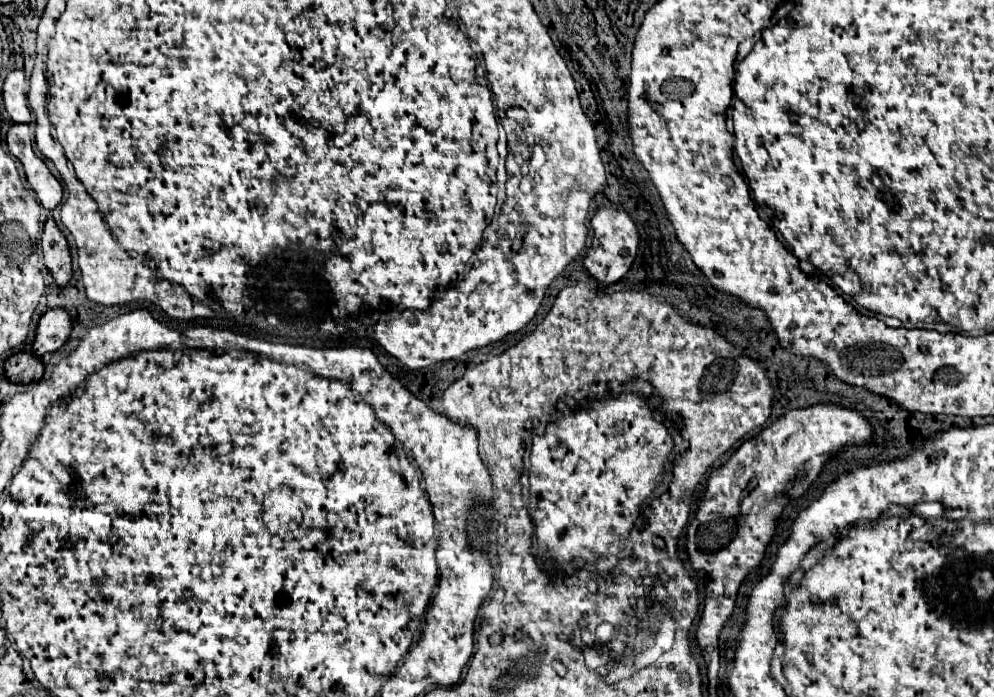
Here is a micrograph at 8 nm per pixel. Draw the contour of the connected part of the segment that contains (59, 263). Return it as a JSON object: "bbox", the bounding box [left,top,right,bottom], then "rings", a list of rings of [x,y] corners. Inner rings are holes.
{"bbox":[41,218,73,288],"rings":[[[49,218],[47,224],[45,224],[41,248],[43,248],[45,268],[53,276],[55,284],[59,288],[65,288],[71,280],[71,274],[73,274],[71,272],[71,256],[69,256],[67,240],[61,234],[61,230],[57,228],[57,224],[53,222],[53,218]]]}

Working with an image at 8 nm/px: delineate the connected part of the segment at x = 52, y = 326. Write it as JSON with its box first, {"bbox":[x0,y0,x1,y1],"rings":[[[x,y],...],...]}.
{"bbox":[31,308,71,358],"rings":[[[53,308],[47,314],[41,316],[37,330],[35,330],[35,342],[31,346],[33,354],[43,358],[47,352],[59,350],[71,332],[71,320],[69,312],[63,308]]]}

